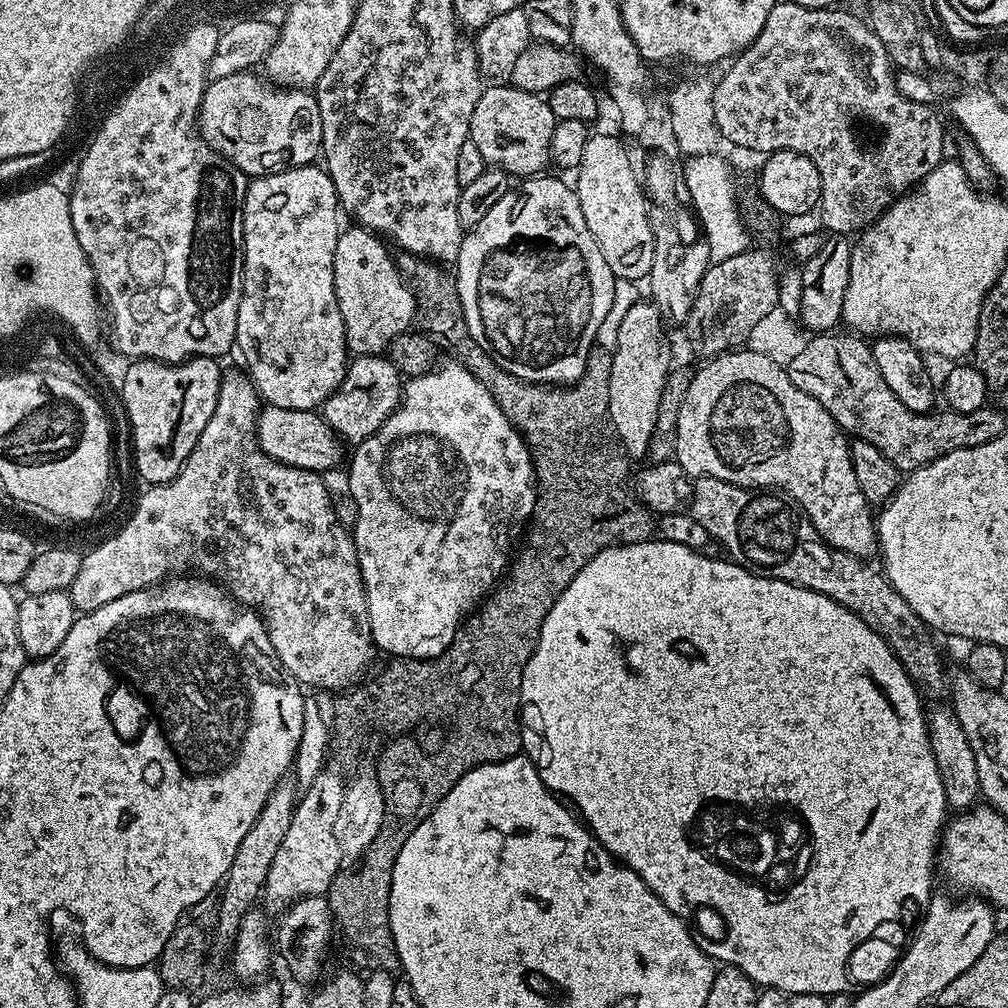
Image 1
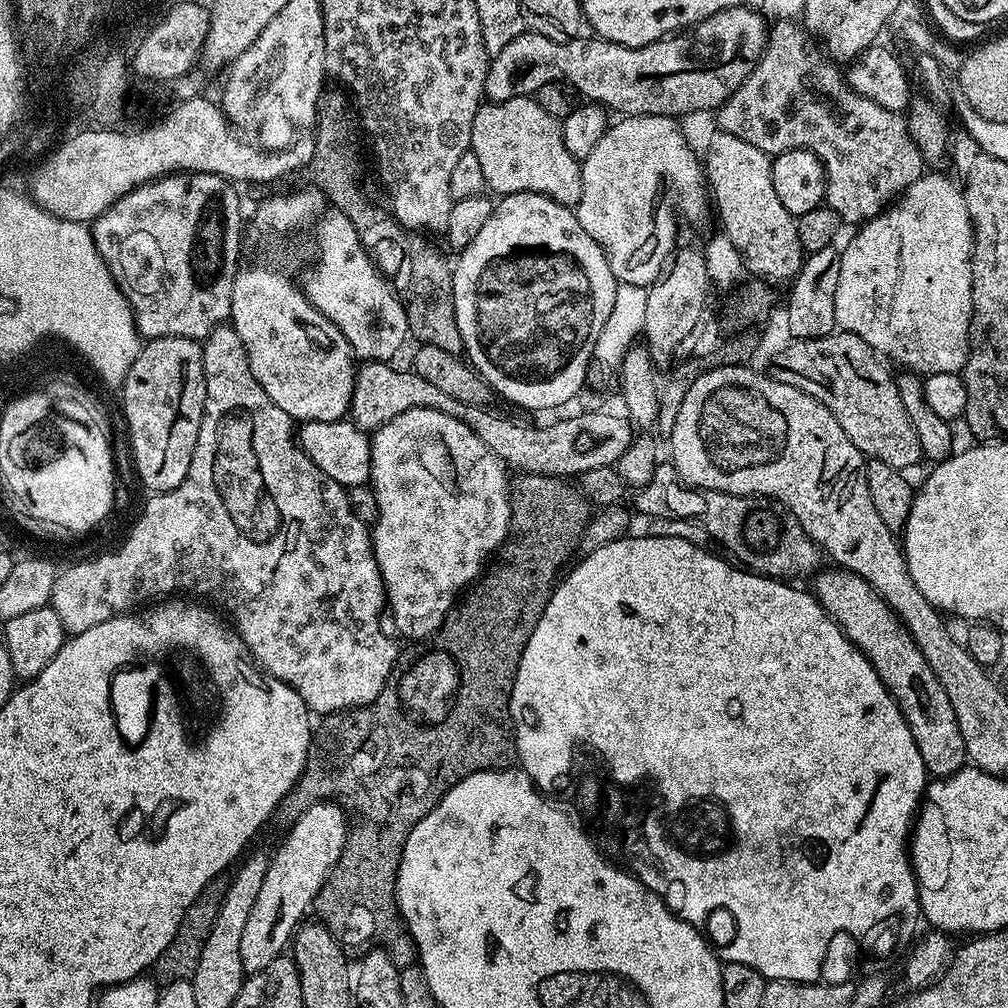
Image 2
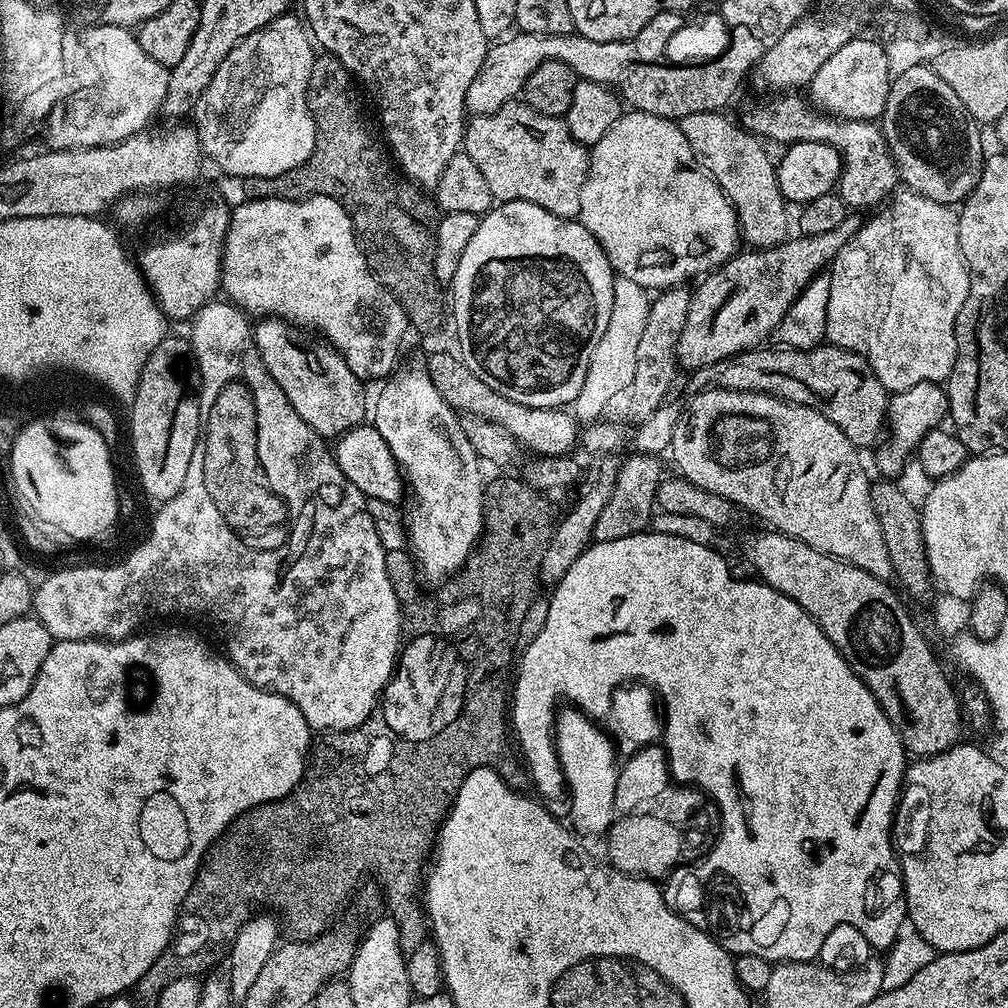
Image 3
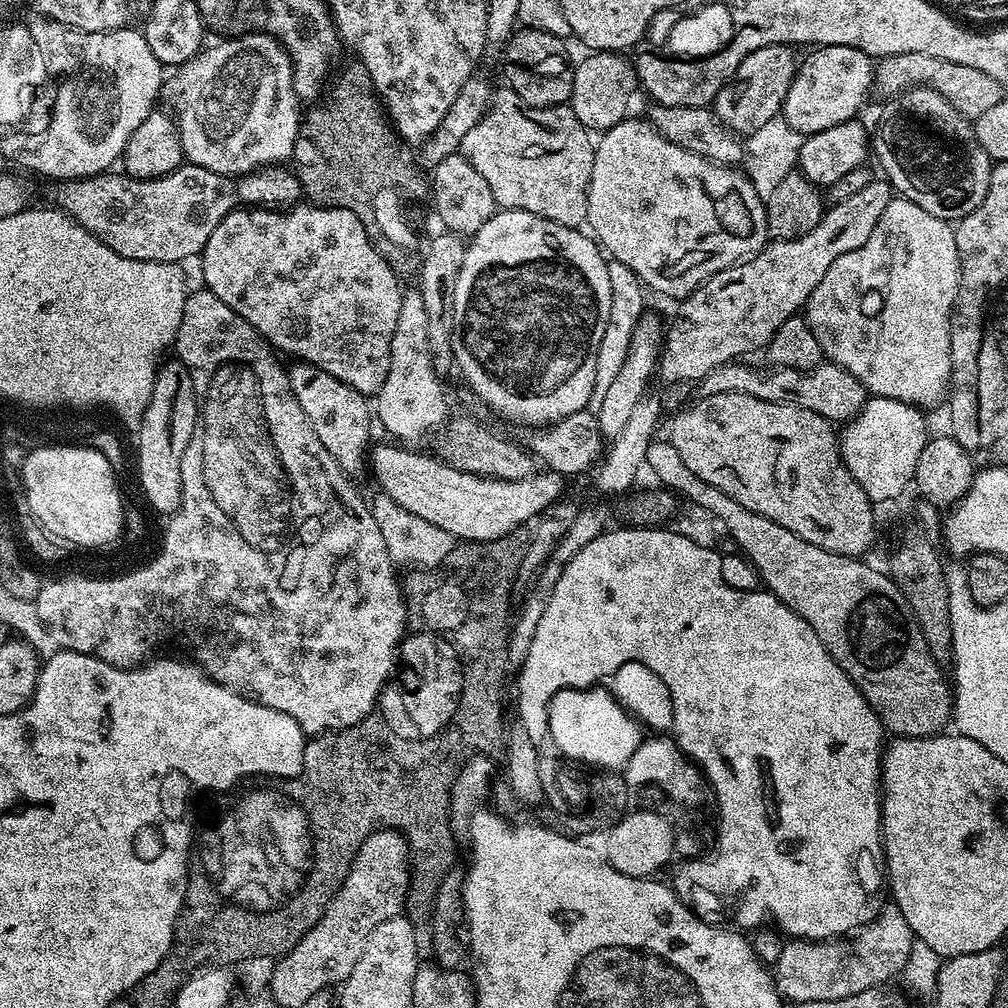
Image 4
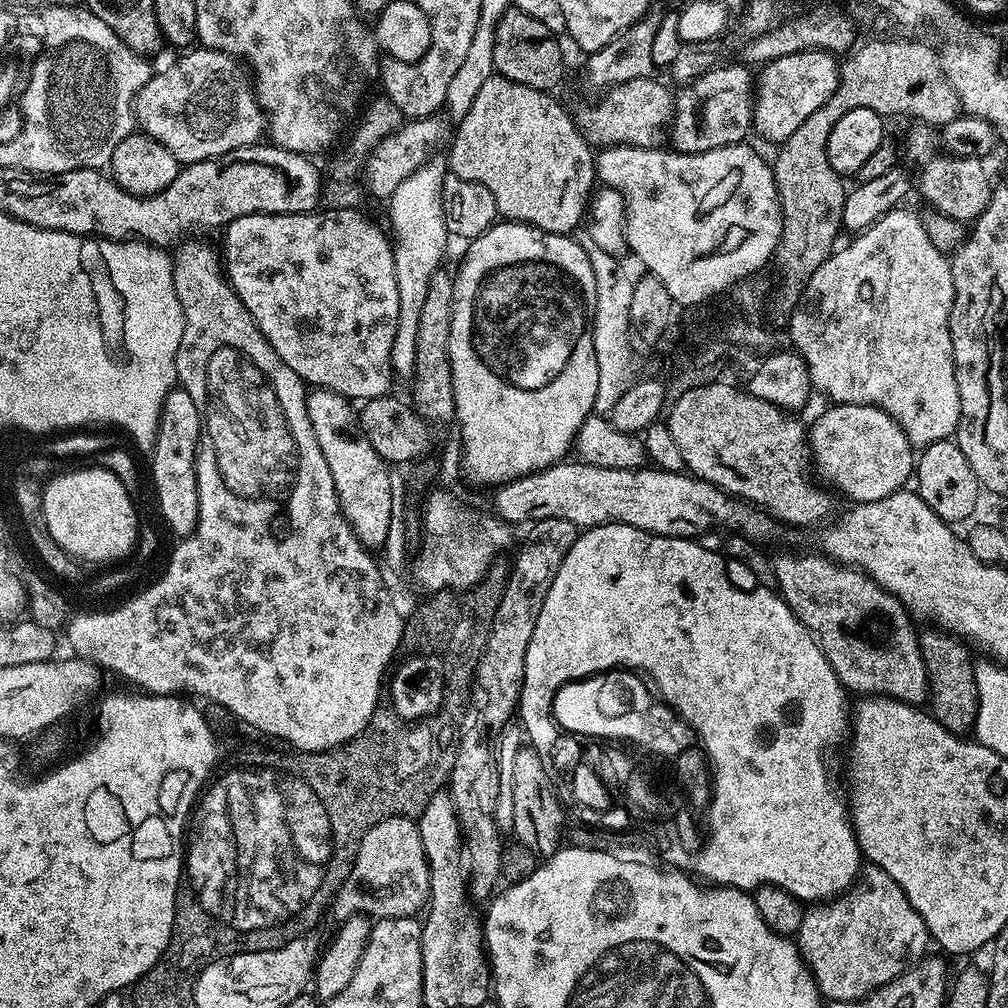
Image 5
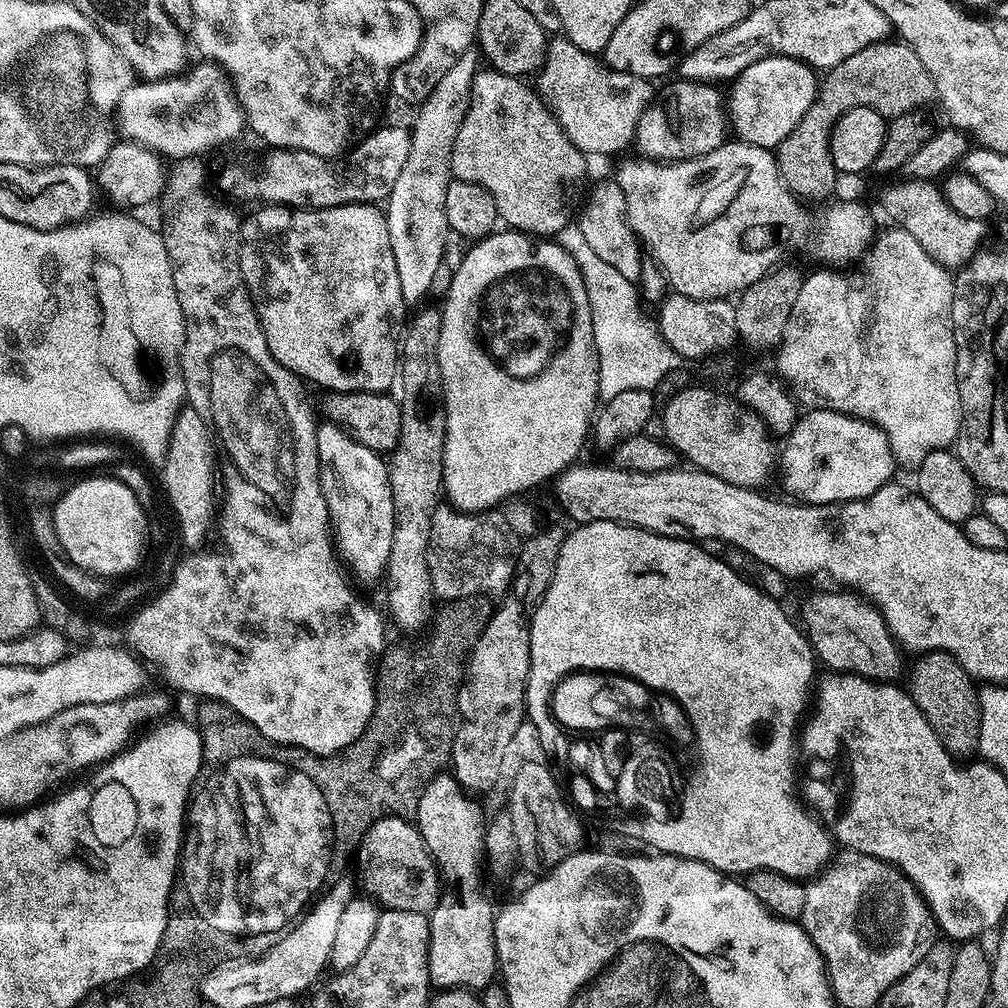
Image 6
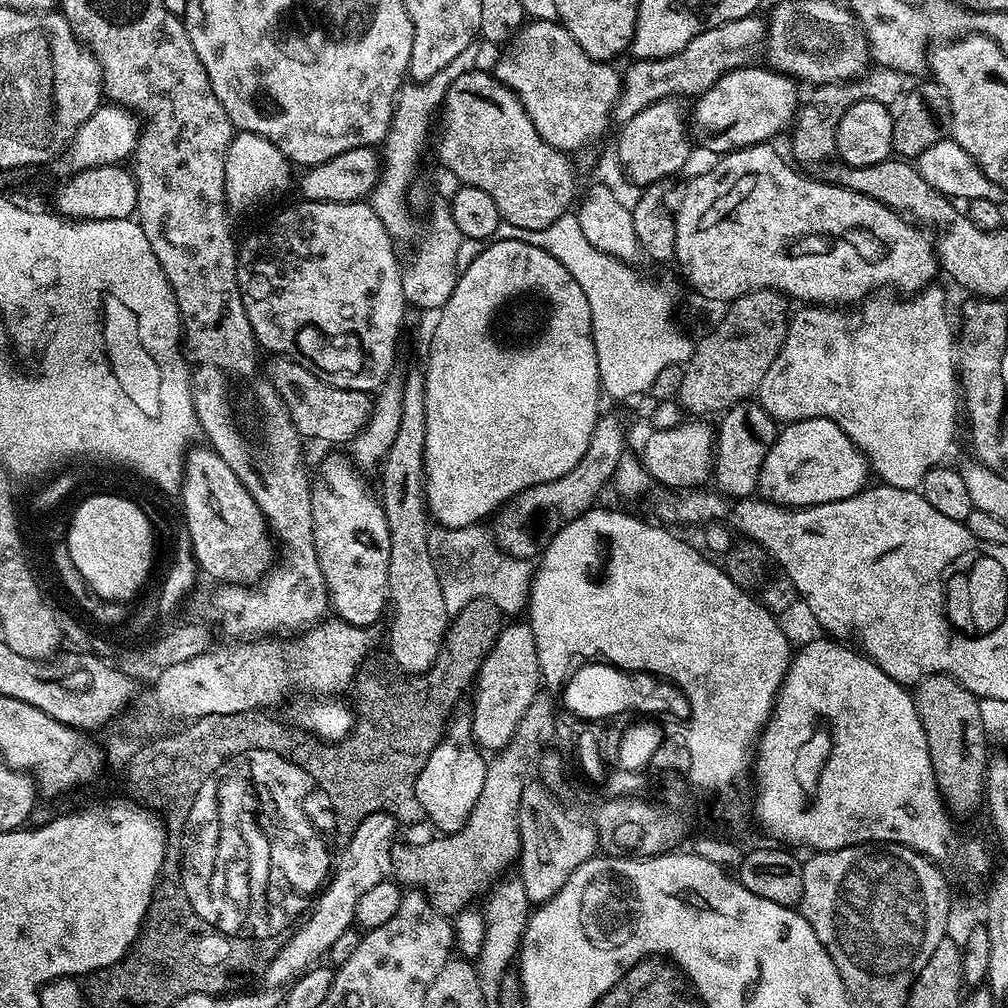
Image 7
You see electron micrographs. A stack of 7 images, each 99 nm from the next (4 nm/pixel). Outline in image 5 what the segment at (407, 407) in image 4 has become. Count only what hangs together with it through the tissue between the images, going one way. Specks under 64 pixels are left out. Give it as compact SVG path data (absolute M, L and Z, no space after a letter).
M433 155L398 190L387 197L388 220L392 223L390 236L394 241L394 278L398 278L398 330L394 333L394 346L390 350L392 371L397 377L411 377L416 370L414 354L418 354L418 321L426 299L430 278L442 267L446 250L446 218L442 214L442 182L449 175L447 159Z

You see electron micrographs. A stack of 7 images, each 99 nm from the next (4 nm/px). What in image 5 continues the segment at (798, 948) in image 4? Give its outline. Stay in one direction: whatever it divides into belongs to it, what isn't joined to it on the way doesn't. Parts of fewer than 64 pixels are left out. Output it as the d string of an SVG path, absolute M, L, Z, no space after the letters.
M875 866L865 867L858 883L847 894L809 907L803 913L798 931L800 957L808 965L809 973L819 988L821 997L828 1002L860 1000L872 989L881 988L886 982L903 974L909 966L917 963L929 951L928 944L930 948L927 924L922 922L914 906L910 906L898 882L894 882L890 874Z

